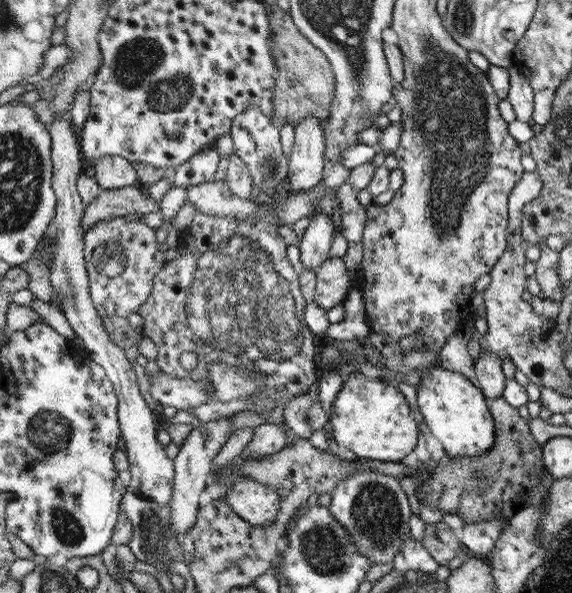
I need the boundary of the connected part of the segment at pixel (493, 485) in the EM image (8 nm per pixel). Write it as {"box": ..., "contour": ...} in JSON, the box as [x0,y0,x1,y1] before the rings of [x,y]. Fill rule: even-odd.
{"box":[414,396,544,525],"contour":[[[503,396],[491,399],[489,408],[493,414],[496,429],[494,447],[490,452],[476,457],[450,456],[448,463],[440,462],[431,468],[425,464],[424,469],[428,467],[428,475],[424,475],[420,470],[414,475],[420,477],[420,481],[422,481],[417,487],[418,499],[427,501],[432,507],[438,507],[444,514],[457,513],[463,519],[464,525],[490,521],[495,517],[507,519],[507,525],[507,522],[529,501],[528,493],[539,482],[539,475],[541,475],[544,466],[543,446],[534,440],[530,434],[529,421],[518,414],[518,409],[512,407]]]}

